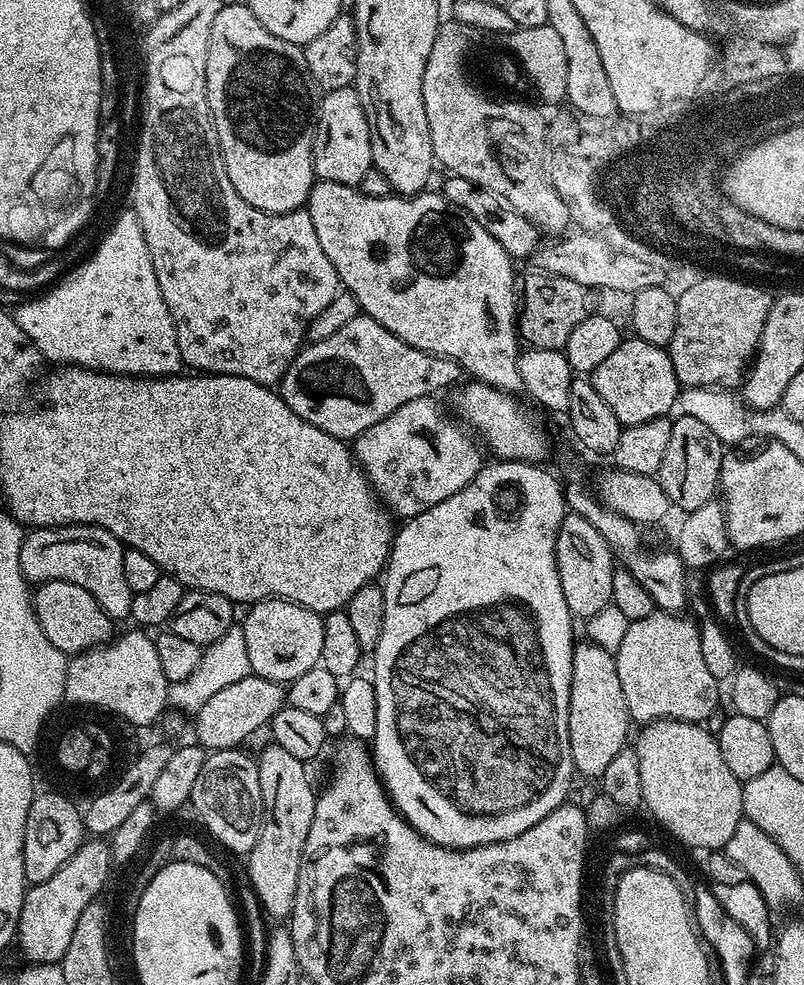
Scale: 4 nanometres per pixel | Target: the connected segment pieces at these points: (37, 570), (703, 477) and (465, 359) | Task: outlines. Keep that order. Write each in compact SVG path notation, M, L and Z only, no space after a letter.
M68 524L64 528L37 528L29 531L22 542L20 569L25 580L33 585L48 580L74 582L96 597L106 615L113 621L125 619L130 610L133 592L126 586L126 574L122 570L125 547L110 530L102 530L96 524Z
M683 414L677 417L672 420L670 442L662 458L658 479L662 490L666 490L669 505L673 509L681 508L681 513L687 514L698 510L698 506L706 506L717 495L726 446L718 434L698 422L698 418Z
M317 179L308 195L306 211L310 214L310 222L314 222L314 234L318 234L322 250L326 250L326 258L334 262L334 270L341 285L347 292L354 294L363 315L374 318L374 322L386 326L386 330L402 338L402 342L423 352L429 352L432 356L443 356L446 360L454 361L467 375L469 372L472 380L481 380L483 384L489 384L503 392L523 393L522 374L518 374L518 358L522 344L518 339L518 275L516 276L515 270L512 269L514 261L506 254L506 250L502 250L502 242L498 242L498 238L494 238L488 230L478 226L478 222L470 218L470 214L466 214L463 208L451 204L439 191L432 191L418 192L415 196L393 194L386 198L366 198L366 194L362 194L359 187Z

